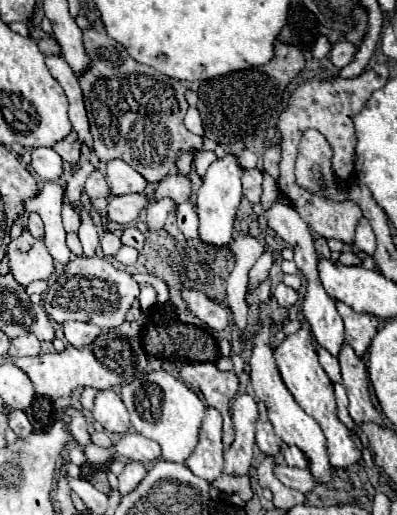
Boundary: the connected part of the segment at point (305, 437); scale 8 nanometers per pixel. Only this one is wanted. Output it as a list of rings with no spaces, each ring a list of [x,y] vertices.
[[[290,320],[286,322],[284,326],[276,326],[276,324],[268,324],[268,322],[262,322],[262,324],[256,324],[254,326],[254,348],[252,348],[252,358],[250,358],[250,380],[252,380],[252,386],[254,386],[254,392],[256,396],[266,404],[268,408],[268,418],[274,426],[274,432],[288,444],[288,446],[298,446],[304,454],[306,454],[306,460],[308,460],[308,470],[310,474],[314,474],[316,482],[318,484],[330,484],[332,482],[332,466],[328,462],[328,452],[326,452],[326,436],[322,434],[322,428],[318,426],[318,422],[308,416],[298,404],[296,400],[292,398],[290,390],[284,386],[280,374],[278,374],[278,368],[274,364],[274,356],[272,356],[272,350],[268,348],[268,340],[272,336],[272,332],[276,330],[284,330],[286,334],[292,334],[300,328],[300,322],[298,320]]]

